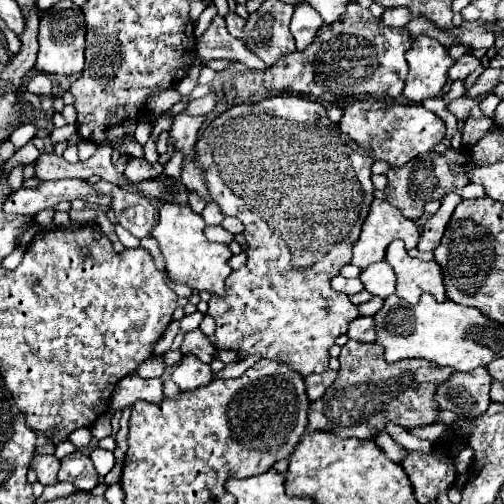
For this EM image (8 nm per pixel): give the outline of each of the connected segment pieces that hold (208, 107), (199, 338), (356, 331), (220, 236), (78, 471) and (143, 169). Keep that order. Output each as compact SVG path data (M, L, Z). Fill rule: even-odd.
M211 92L211 94L203 96L203 98L197 98L197 100L193 100L193 102L191 102L191 104L185 108L185 112L189 112L189 114L195 114L195 116L209 114L209 112L215 108L215 104L217 104L217 94L215 94L215 92Z
M193 330L185 334L185 340L179 348L183 354L195 354L199 356L203 362L213 362L215 360L215 346L207 340L207 336L201 330Z
M359 316L349 324L349 338L361 340L361 342L375 342L375 326L373 326L373 316Z
M207 226L207 228L205 228L205 236L207 236L211 242L225 242L225 244L231 244L231 242L233 242L233 234L227 232L227 230L221 228L221 226Z
M77 450L61 460L61 468L59 468L57 478L61 482L75 484L77 490L83 490L83 492L89 492L99 484L93 462L91 462L89 454L83 450Z
M131 158L127 162L127 168L125 168L125 178L129 182L143 182L143 180L151 180L155 176L159 176L163 172L163 166L159 162L155 164L149 164L147 160L143 158Z

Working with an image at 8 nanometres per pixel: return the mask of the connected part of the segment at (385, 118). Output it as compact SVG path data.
M375 98L347 104L343 108L339 128L353 140L357 140L361 146L369 146L373 150L375 160L385 160L391 166L403 166L415 156L433 150L433 146L439 144L445 136L445 122L421 104L401 104L395 100Z

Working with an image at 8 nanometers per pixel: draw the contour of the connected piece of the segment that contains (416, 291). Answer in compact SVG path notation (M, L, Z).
M395 240L387 248L385 260L391 264L397 276L397 296L417 304L419 296L423 292L429 292L435 296L435 300L445 302L445 284L443 284L443 274L437 262L423 262L417 258L411 258L403 246L403 240Z

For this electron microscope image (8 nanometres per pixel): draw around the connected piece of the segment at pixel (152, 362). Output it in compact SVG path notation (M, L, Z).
M165 352L152 356L139 365L135 372L143 378L161 378L163 372L165 372L165 368L167 368L165 362L163 362L163 358L165 358Z

